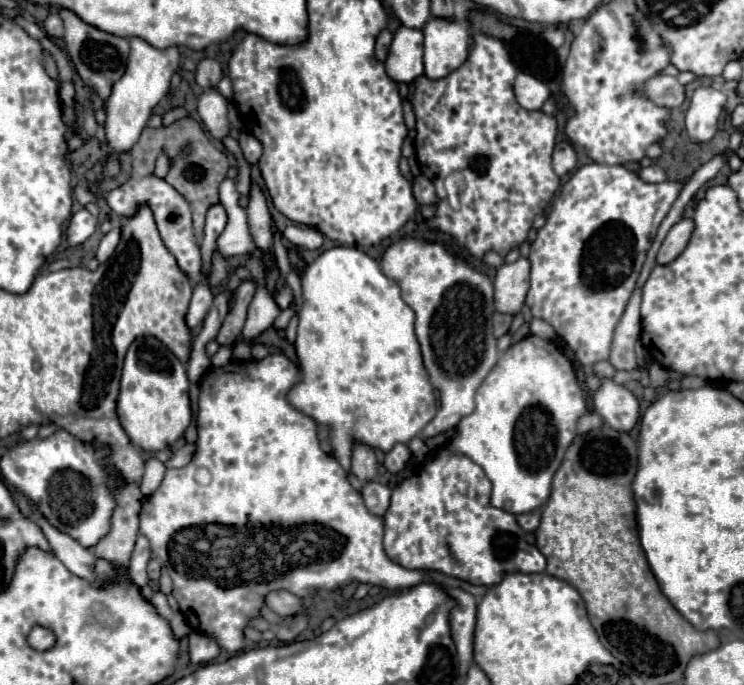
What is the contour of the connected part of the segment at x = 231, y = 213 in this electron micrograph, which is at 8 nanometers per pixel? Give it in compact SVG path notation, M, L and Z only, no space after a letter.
M230 178L222 182L220 198L228 214L228 224L224 232L218 236L218 246L216 246L218 252L222 252L224 256L238 256L238 254L254 252L256 244L250 234L248 214L246 214L246 208L240 206L240 192L236 190L236 184Z

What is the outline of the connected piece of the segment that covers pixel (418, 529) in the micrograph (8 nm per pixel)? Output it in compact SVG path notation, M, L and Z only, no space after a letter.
M438 450L420 472L404 478L392 492L390 506L384 514L384 552L388 558L410 570L436 570L452 578L466 580L474 586L494 586L502 580L504 572L544 572L546 558L536 546L522 540L520 526L512 516L496 518L496 510L488 506L490 484L484 472L468 456Z

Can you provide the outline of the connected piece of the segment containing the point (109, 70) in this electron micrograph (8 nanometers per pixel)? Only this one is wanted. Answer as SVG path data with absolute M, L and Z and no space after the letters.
M60 10L60 16L64 20L64 42L66 42L66 50L68 56L72 60L72 64L76 66L76 72L80 74L80 78L84 80L86 86L94 88L94 92L100 98L108 98L112 92L112 86L116 80L122 78L124 70L126 70L126 60L128 60L128 52L130 52L130 44L126 38L102 32L94 26L86 26L74 12L70 10Z

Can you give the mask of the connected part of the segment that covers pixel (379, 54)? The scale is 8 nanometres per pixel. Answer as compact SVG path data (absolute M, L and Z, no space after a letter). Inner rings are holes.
M384 30L378 40L376 40L376 58L380 62L384 62L388 58L388 50L390 50L390 44L392 44L392 34L388 30Z

